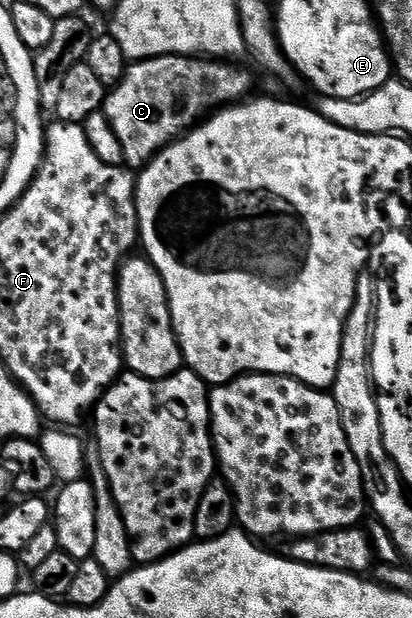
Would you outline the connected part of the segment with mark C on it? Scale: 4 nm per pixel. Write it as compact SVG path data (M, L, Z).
M165 54L127 65L126 75L107 93L104 103L108 124L124 148L125 165L131 171L141 171L158 151L177 142L211 112L241 103L251 93L250 74L238 65L242 64L185 54Z

